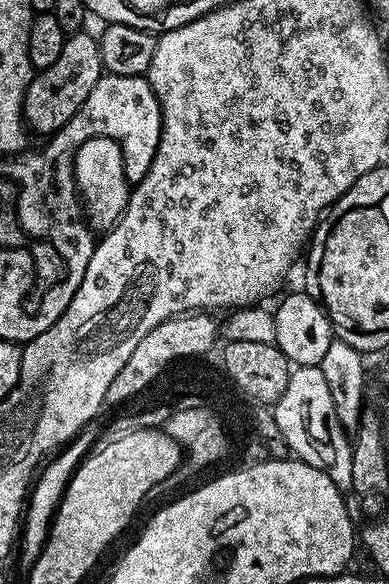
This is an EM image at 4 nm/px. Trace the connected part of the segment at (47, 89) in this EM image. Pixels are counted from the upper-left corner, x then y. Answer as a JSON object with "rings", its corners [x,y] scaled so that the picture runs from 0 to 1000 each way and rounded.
{"rings":[[[224,53],[180,58],[165,68],[147,103],[129,115],[98,120],[69,146],[59,164],[59,204],[72,223],[82,229],[129,231],[144,221],[167,217],[167,211],[198,197],[208,176],[229,170],[229,156],[249,149],[267,125],[252,68],[242,62],[231,63]]]}

